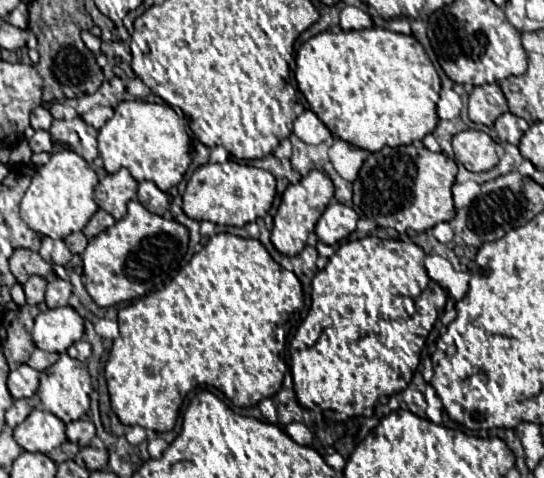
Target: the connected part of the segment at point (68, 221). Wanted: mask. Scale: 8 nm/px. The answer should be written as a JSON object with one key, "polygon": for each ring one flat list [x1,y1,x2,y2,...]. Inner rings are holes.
{"polygon":[[60,150,52,154,50,162,40,166,32,176,30,188,20,204,20,216,34,232,48,238,66,238,68,234,82,230,90,216,98,210,94,202,96,184,98,176,82,156,78,156,74,150]]}

